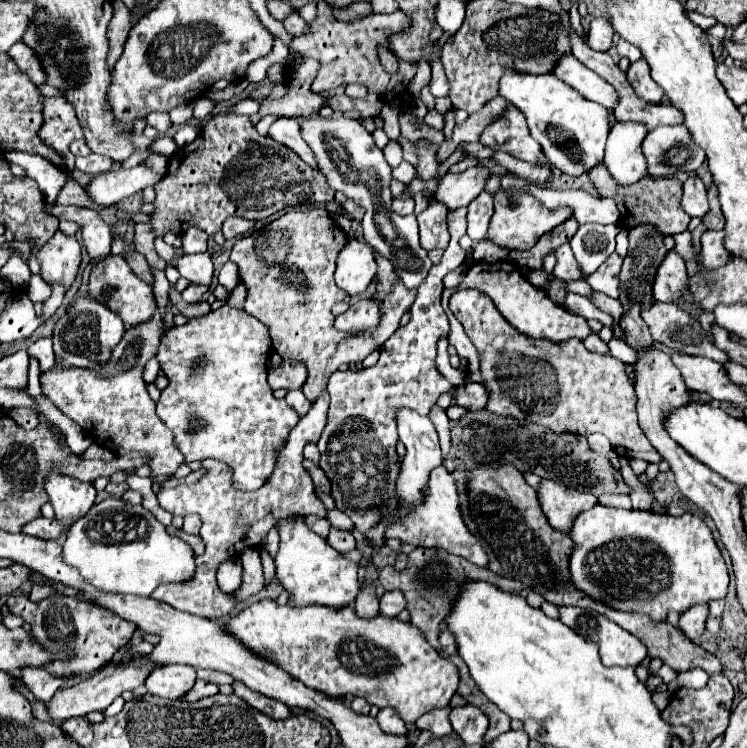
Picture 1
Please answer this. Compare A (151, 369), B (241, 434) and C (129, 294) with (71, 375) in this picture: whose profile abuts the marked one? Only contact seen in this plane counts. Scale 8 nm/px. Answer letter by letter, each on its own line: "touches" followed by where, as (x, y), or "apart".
A: touches (143, 369)
B: touches (172, 433)
C: touches (143, 323)

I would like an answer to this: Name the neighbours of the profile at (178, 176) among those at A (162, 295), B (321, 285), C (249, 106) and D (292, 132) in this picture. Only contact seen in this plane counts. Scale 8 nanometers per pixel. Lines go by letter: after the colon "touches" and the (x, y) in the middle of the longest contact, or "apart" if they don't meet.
A: touches (157, 268)
B: touches (310, 205)
C: touches (238, 113)
D: touches (292, 151)

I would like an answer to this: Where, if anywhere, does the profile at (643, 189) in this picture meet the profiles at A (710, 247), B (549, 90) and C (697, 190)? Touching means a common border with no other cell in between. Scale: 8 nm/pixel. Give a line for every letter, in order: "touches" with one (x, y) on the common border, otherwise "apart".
A: apart
B: touches (594, 167)
C: touches (680, 204)

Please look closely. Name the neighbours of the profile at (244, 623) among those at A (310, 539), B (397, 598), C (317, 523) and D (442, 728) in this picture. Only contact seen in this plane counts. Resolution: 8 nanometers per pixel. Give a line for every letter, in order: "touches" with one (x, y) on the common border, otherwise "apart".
A: touches (319, 604)
B: touches (387, 615)
C: apart
D: touches (428, 712)

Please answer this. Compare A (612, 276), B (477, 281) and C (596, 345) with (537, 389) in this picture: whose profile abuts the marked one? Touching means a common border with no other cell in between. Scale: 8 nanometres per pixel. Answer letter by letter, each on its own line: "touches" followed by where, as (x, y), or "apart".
A: apart
B: touches (512, 326)
C: touches (593, 351)

